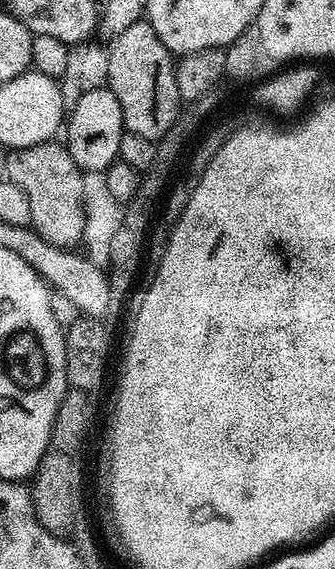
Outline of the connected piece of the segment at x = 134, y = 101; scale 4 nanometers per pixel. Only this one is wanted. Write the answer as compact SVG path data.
M148 19L137 20L123 34L112 37L107 51L107 86L119 98L123 110L125 127L132 128L133 133L141 132L143 138L158 141L167 134L169 127L177 121L183 103L179 86L175 86L175 56L155 34Z

